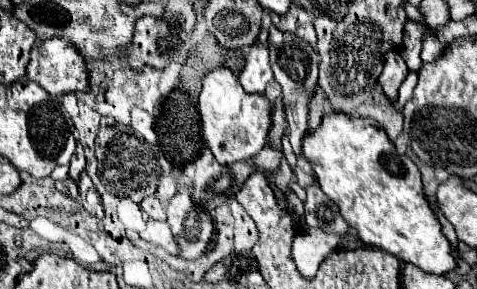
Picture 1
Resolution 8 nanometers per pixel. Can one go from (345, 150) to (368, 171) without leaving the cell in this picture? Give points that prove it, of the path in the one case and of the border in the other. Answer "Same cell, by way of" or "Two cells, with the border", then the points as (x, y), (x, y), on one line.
Same cell, by way of (360, 158)

